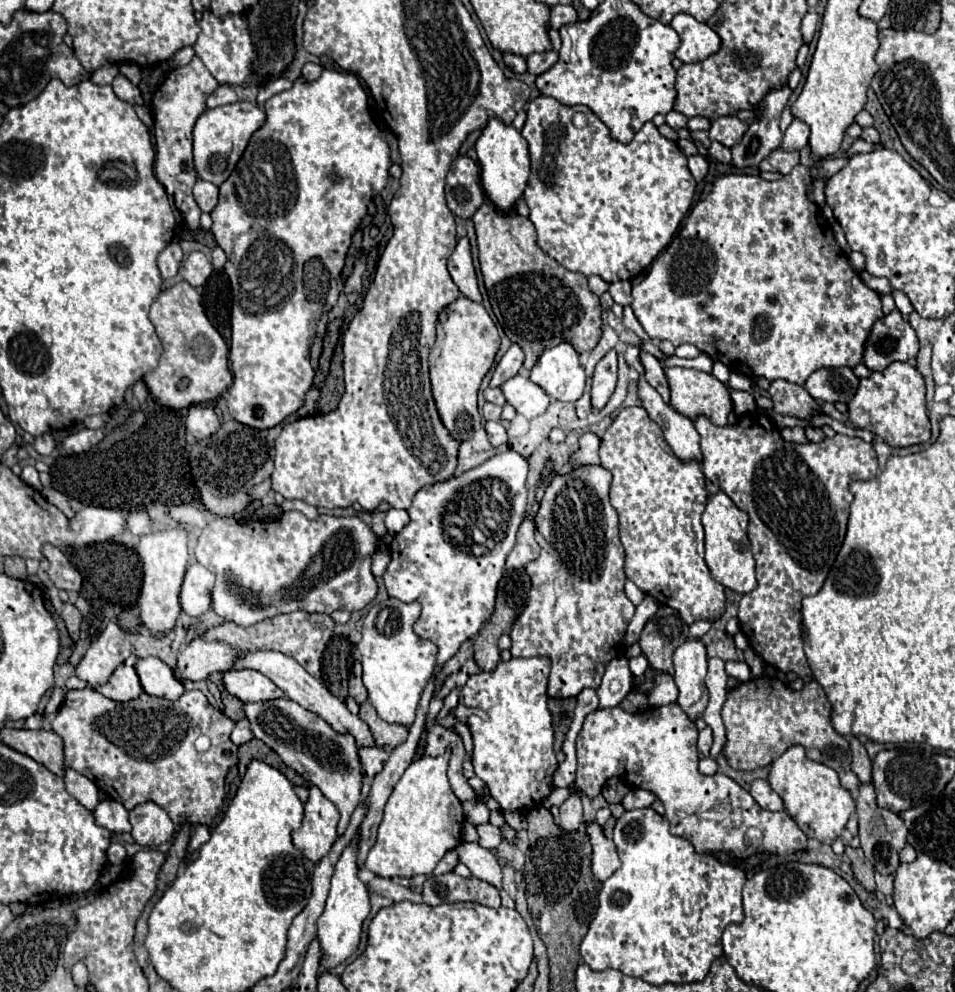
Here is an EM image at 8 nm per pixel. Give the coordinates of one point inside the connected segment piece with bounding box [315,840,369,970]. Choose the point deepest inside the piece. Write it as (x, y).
(339, 927)

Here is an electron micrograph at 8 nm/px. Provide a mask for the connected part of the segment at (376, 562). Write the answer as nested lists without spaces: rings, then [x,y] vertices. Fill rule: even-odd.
[[[377,550],[377,552],[373,554],[373,574],[375,574],[377,578],[383,576],[385,568],[389,566],[389,560],[391,560],[391,556],[389,556],[387,550]]]

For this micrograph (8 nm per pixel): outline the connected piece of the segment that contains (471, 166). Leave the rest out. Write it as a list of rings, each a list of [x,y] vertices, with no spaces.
[[[459,156],[447,174],[447,206],[459,218],[471,218],[485,202],[479,184],[479,166],[469,156]]]

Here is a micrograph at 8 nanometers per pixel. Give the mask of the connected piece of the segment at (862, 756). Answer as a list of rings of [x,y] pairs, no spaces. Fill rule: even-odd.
[[[849,736],[849,742],[851,742],[851,752],[853,752],[853,762],[851,762],[853,772],[857,774],[861,784],[871,782],[871,760],[869,760],[863,744],[853,736]]]

